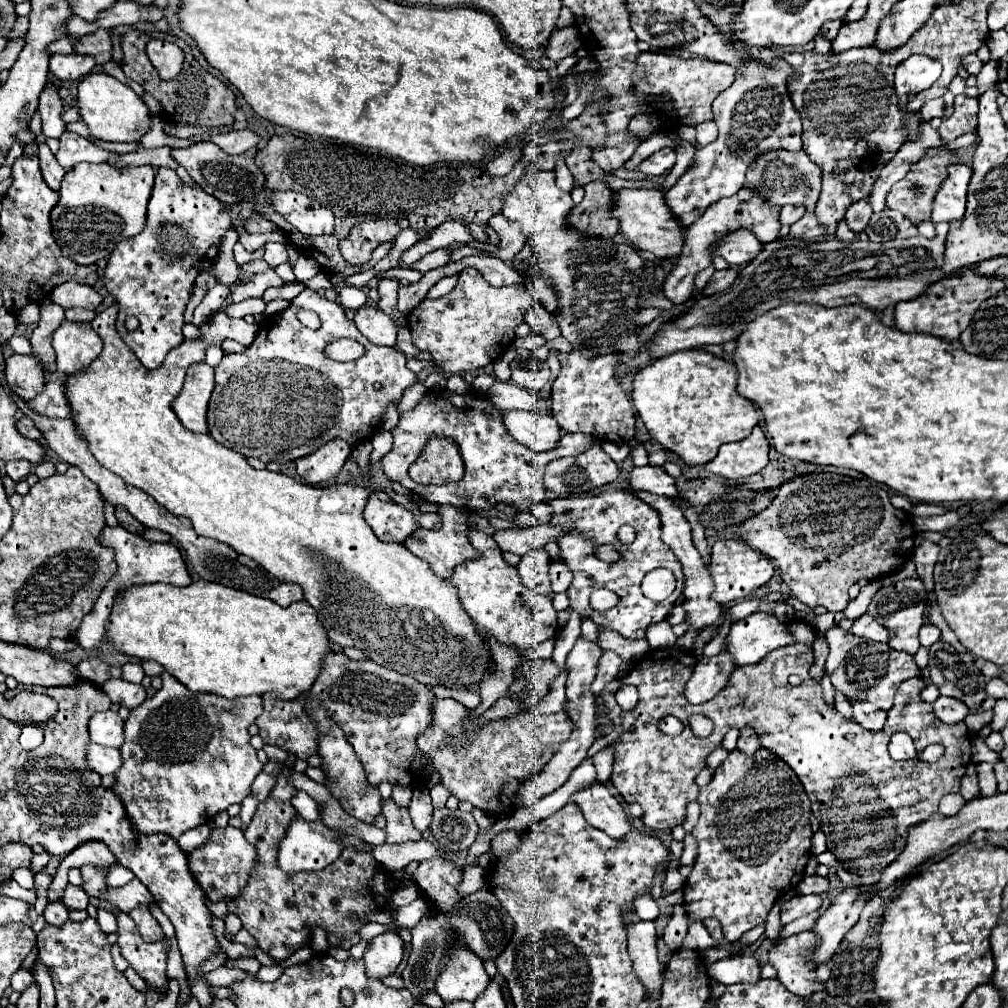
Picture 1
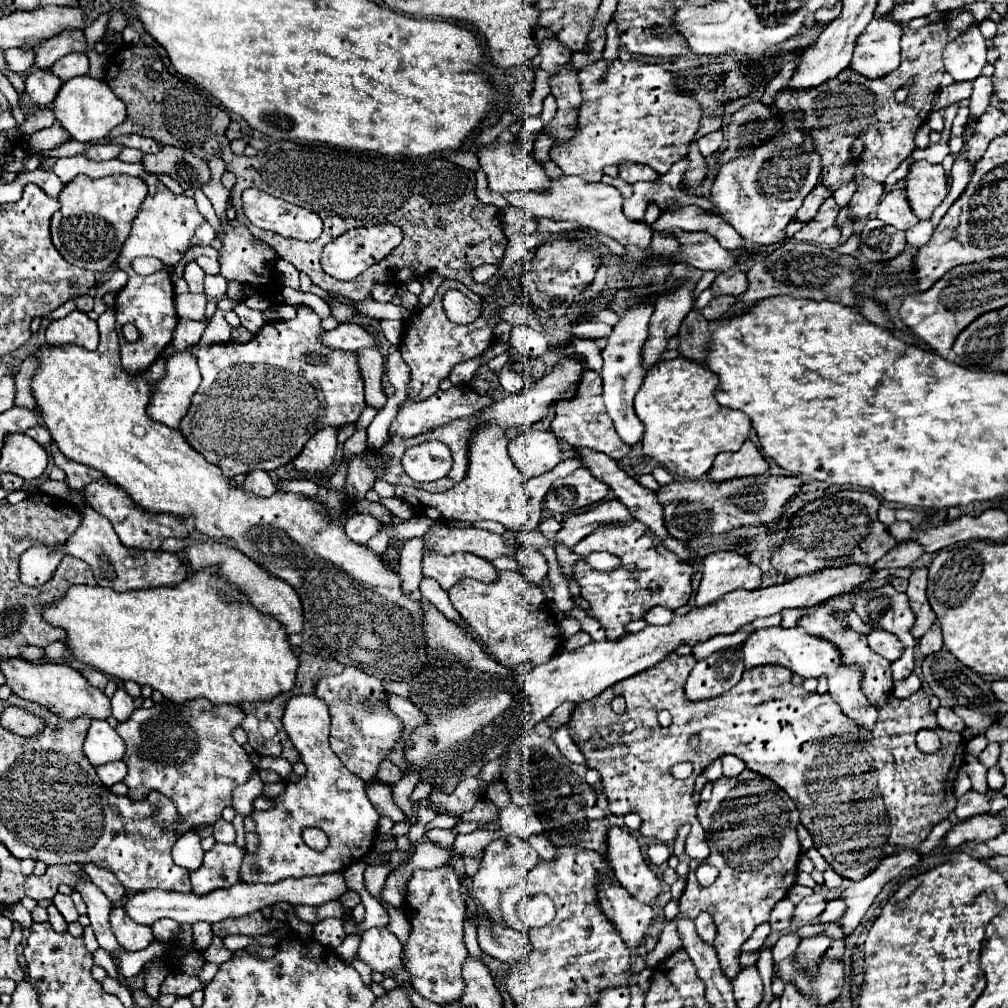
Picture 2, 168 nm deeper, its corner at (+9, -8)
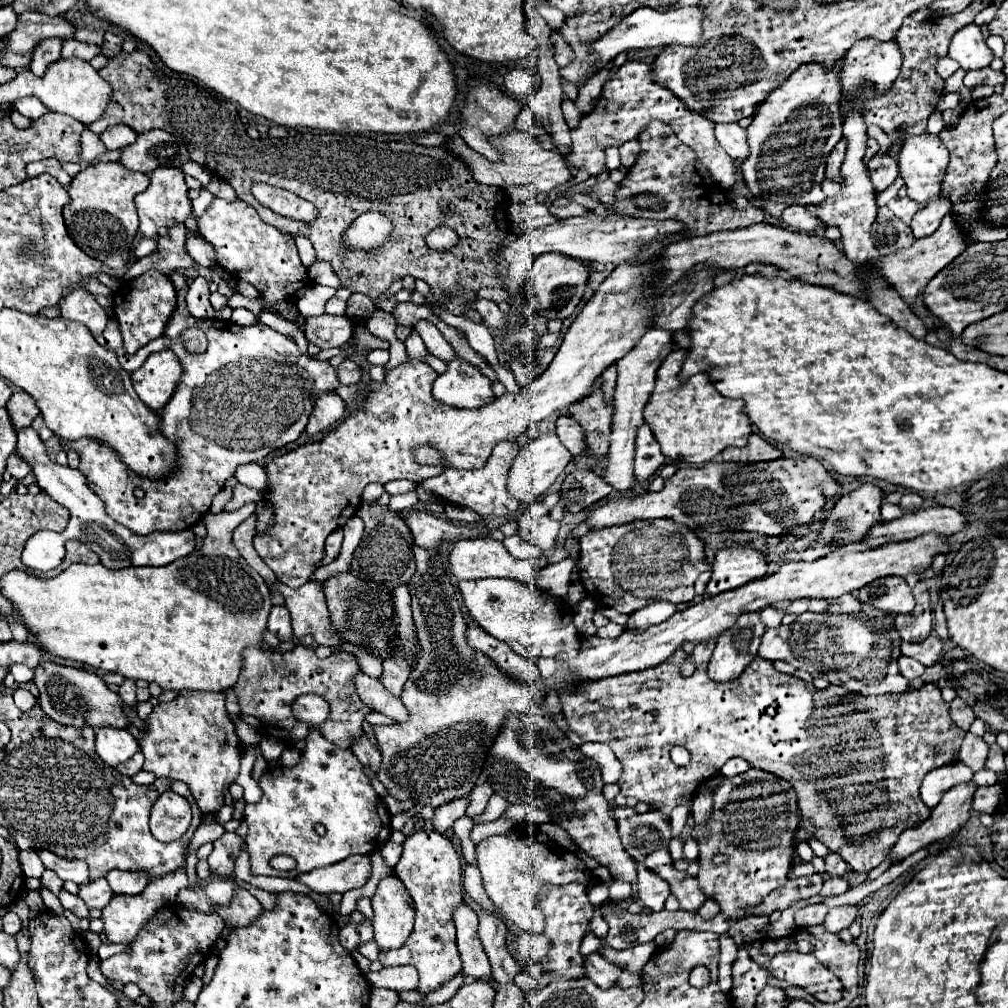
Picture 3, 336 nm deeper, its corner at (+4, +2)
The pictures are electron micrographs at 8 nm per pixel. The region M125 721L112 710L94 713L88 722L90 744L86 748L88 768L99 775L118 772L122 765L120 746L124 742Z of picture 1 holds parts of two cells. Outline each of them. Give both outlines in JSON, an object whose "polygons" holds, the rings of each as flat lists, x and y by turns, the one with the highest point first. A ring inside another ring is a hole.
{"polygons":[[[112,710,94,713,88,722,91,743,120,748,124,742,125,721]],[[91,742,86,748,85,759,88,768,95,770,95,773,99,773,101,776,113,776,122,765,119,748,106,747]]]}

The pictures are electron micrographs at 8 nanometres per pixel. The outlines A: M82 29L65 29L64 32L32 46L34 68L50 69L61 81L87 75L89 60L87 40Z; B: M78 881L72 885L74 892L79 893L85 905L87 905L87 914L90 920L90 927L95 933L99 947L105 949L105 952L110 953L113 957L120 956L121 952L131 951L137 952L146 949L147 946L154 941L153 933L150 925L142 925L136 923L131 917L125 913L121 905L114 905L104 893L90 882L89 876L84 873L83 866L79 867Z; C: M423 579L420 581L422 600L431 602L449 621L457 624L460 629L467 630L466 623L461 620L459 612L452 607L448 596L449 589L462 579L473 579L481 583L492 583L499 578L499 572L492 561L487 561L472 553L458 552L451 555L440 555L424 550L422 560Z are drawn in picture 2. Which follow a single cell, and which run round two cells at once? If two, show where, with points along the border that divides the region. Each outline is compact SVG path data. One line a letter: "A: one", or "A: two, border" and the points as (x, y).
A: two, border (84, 54), (76, 51), (64, 54), (50, 68)
B: two, border (115, 905), (109, 911), (108, 922), (112, 934), (123, 950)
C: two, border (424, 577), (432, 577), (441, 587), (448, 591)

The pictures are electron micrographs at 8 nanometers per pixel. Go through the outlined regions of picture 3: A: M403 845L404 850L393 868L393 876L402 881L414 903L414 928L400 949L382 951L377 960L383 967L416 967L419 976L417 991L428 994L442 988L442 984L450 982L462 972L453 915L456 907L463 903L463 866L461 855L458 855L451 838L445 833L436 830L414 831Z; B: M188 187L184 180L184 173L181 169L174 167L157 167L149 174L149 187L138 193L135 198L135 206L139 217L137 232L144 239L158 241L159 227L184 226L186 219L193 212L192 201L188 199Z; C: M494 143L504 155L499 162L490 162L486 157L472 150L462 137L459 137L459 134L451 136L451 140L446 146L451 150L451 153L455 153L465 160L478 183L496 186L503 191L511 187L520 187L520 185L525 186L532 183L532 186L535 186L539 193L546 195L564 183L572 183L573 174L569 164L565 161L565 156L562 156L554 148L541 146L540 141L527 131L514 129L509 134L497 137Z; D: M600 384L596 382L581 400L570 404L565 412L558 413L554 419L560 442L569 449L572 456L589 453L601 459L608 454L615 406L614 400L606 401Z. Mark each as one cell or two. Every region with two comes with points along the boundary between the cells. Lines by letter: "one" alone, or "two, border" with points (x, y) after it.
A: one
B: one
C: one
D: two, border (565, 411), (580, 425), (584, 433), (588, 452)

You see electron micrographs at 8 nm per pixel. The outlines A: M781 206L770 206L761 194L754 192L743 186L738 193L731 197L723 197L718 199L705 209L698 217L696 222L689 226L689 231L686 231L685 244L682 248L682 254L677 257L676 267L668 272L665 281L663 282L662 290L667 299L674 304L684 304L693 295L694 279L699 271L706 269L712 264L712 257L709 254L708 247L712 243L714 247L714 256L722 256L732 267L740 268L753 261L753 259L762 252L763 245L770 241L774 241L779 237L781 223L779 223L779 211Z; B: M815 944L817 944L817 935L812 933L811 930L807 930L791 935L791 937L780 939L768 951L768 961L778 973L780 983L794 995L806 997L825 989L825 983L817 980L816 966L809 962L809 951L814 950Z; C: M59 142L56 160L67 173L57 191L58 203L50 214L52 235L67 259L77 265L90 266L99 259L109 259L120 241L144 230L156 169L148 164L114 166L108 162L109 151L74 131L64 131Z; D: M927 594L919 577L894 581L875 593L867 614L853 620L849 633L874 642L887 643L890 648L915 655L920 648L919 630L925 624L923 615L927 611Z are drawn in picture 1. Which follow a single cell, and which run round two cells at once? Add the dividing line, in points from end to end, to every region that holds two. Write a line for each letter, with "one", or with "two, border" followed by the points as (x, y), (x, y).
A: two, border (715, 243), (728, 232), (741, 228), (748, 229), (764, 243)
B: one
C: two, border (107, 162), (83, 161), (72, 166), (67, 172)
D: two, border (867, 614), (869, 613), (885, 627), (888, 631), (888, 641)

